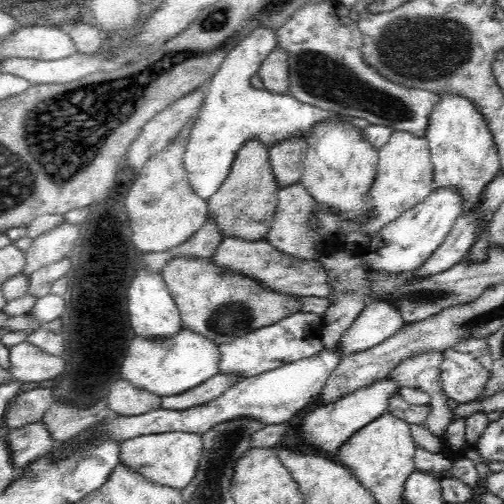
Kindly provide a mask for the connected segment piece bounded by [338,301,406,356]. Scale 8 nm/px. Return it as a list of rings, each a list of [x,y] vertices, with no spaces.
[[[373,301],[367,304],[354,324],[342,334],[338,349],[344,356],[372,348],[397,333],[404,325],[406,322],[394,303]]]

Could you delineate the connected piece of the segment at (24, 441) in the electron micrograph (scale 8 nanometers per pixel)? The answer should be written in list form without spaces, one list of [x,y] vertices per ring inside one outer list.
[[[36,421],[19,429],[11,429],[6,441],[12,449],[12,465],[18,474],[34,459],[40,458],[48,451],[52,451],[56,442],[52,439],[44,421]]]

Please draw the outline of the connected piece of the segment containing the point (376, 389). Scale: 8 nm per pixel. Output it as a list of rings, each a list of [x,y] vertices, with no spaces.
[[[384,378],[374,382],[372,386],[366,386],[354,393],[347,394],[333,403],[308,409],[303,415],[298,431],[307,444],[311,444],[312,451],[322,452],[326,456],[336,457],[338,449],[354,432],[378,418],[388,411],[388,402],[394,394],[401,390],[399,383],[392,378]]]

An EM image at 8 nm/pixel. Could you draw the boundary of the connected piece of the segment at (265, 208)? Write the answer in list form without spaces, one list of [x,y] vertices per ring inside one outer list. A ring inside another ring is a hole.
[[[256,137],[247,140],[237,151],[234,157],[230,174],[220,186],[220,190],[208,198],[209,214],[214,217],[224,238],[236,235],[237,238],[254,242],[267,239],[272,228],[274,214],[278,204],[278,193],[281,189],[276,183],[276,176],[272,172],[269,160],[269,150]]]

